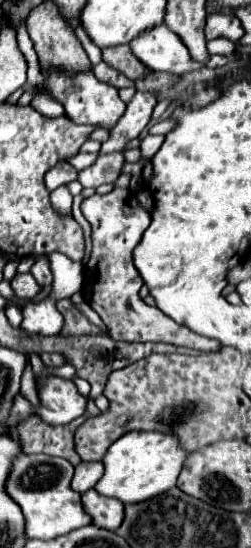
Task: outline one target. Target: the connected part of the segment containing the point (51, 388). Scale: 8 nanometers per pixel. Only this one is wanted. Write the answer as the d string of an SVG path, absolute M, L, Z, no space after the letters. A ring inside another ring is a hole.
M45 378L39 384L39 400L41 404L35 408L35 416L39 416L47 424L69 424L85 412L85 398L77 392L73 380L65 378Z

